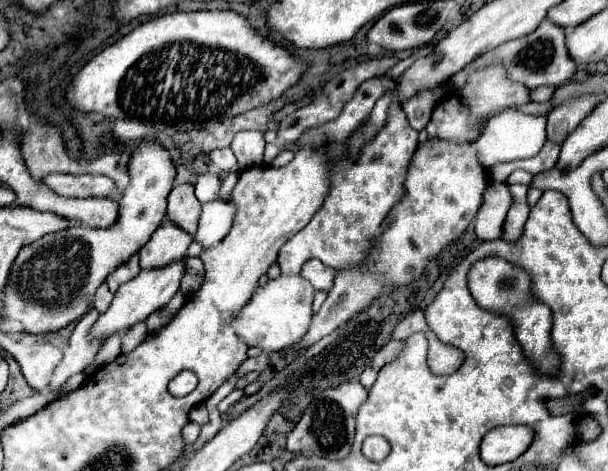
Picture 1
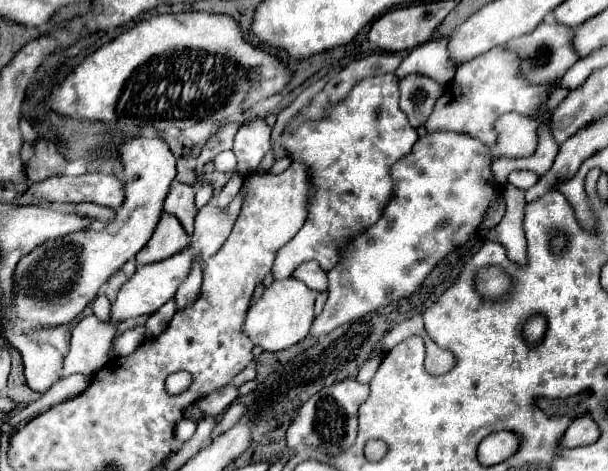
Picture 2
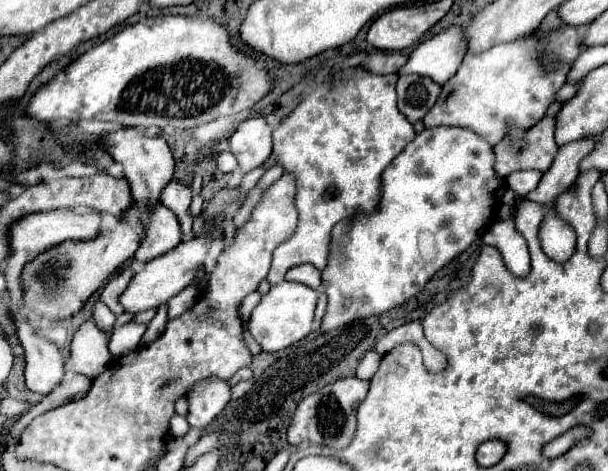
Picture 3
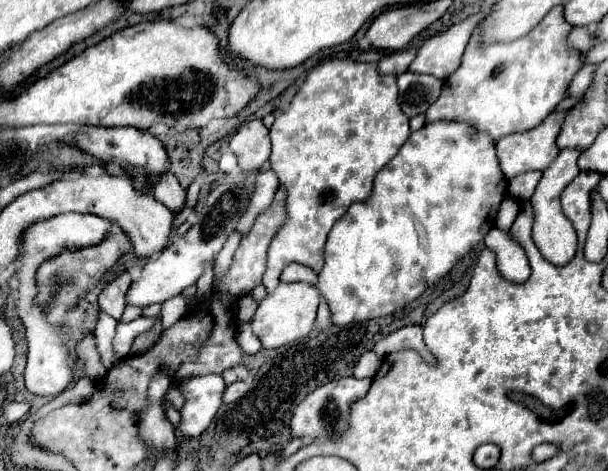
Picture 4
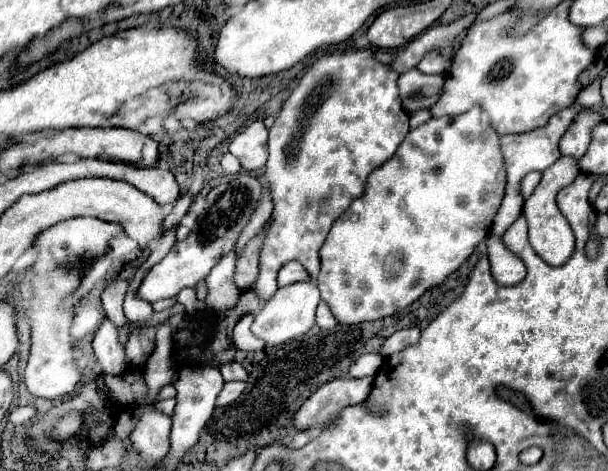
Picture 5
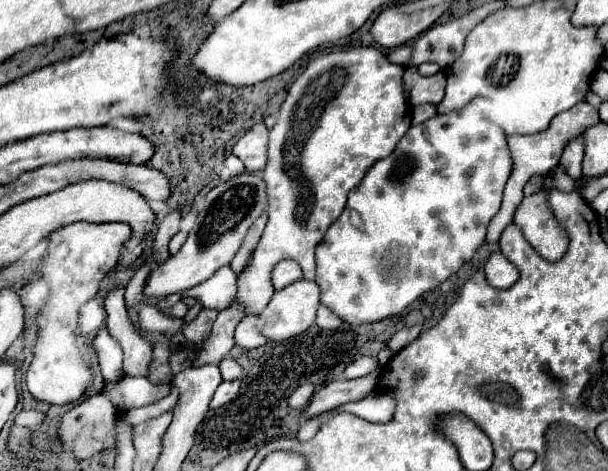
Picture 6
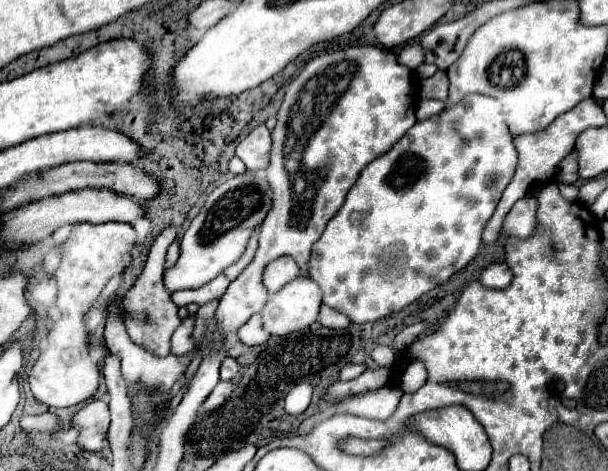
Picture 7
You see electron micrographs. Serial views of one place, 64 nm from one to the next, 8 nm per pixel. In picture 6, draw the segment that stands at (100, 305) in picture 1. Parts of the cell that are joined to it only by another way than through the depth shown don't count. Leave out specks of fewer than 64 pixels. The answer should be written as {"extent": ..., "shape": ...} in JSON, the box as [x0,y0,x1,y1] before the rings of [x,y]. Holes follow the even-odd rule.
{"extent":[94,326,124,382],"shape":[[[102,326],[98,336],[94,338],[94,350],[98,354],[98,362],[100,362],[104,380],[108,380],[108,382],[120,380],[124,376],[122,348],[120,348],[120,344],[116,344],[116,340],[112,340],[112,336],[108,336],[106,326]]]}

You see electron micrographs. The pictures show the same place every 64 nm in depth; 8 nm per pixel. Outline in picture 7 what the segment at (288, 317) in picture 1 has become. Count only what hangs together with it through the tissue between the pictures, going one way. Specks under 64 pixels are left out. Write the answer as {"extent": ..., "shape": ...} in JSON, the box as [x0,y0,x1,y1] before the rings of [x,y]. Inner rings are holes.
{"extent":[262,276,320,336],"shape":[[[298,276],[280,292],[270,296],[262,310],[262,326],[268,334],[274,336],[298,332],[318,320],[320,304],[320,286],[312,278]]]}

